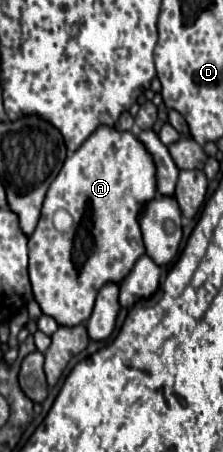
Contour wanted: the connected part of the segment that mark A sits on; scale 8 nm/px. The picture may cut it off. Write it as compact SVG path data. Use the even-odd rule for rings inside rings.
M99 127L73 155L67 157L63 169L51 183L39 225L29 237L29 279L35 301L45 315L51 315L59 325L73 327L85 323L91 317L97 291L105 283L119 283L133 269L135 261L145 255L137 213L143 203L155 197L155 165L151 155L143 149L139 139L129 131L117 131L115 127ZM57 209L67 209L73 215L73 229L69 233L55 231L51 217Z

